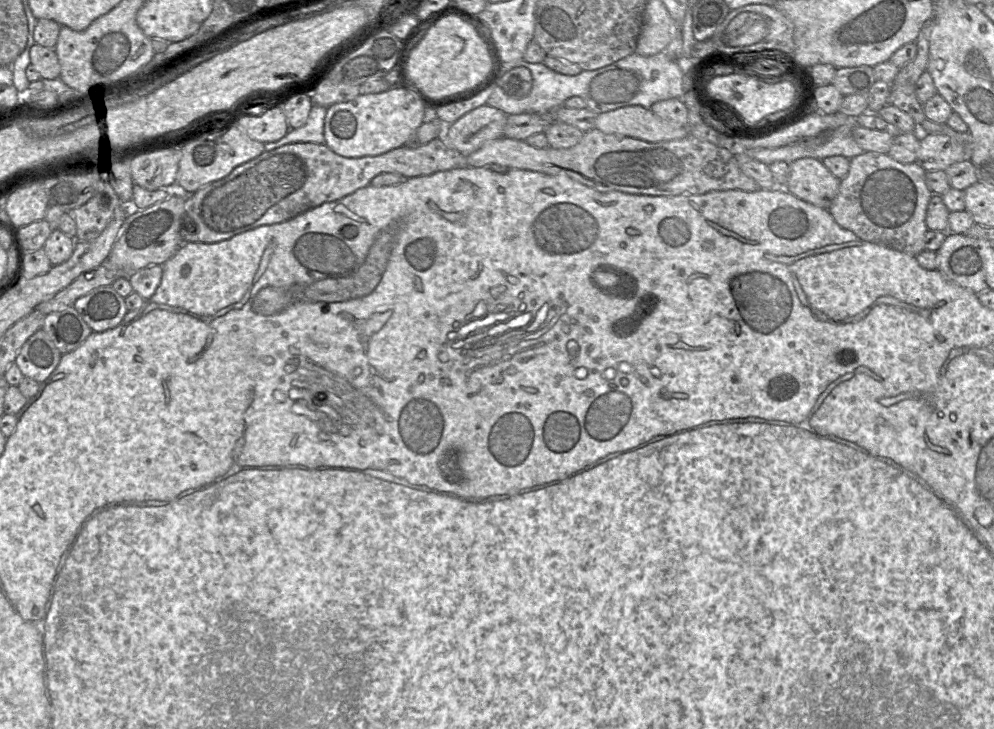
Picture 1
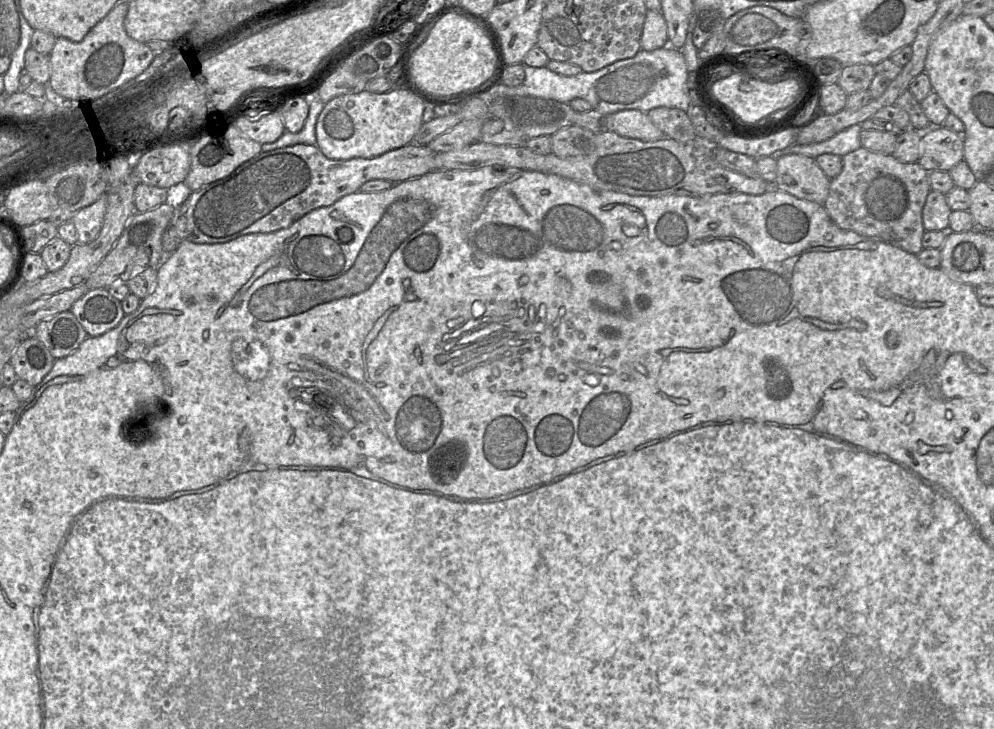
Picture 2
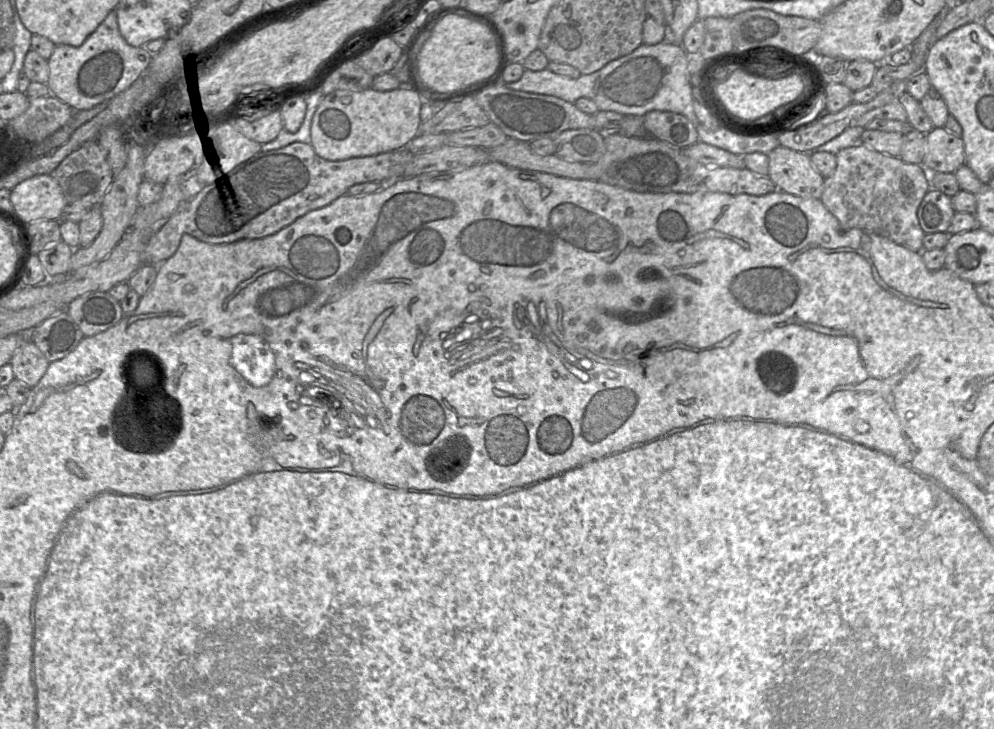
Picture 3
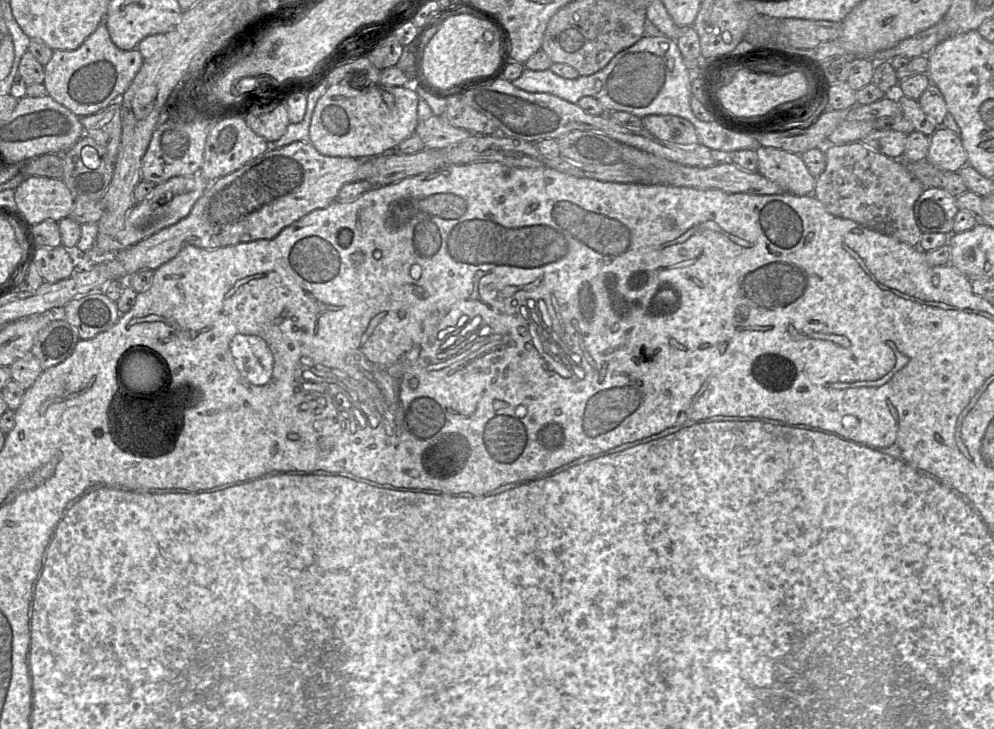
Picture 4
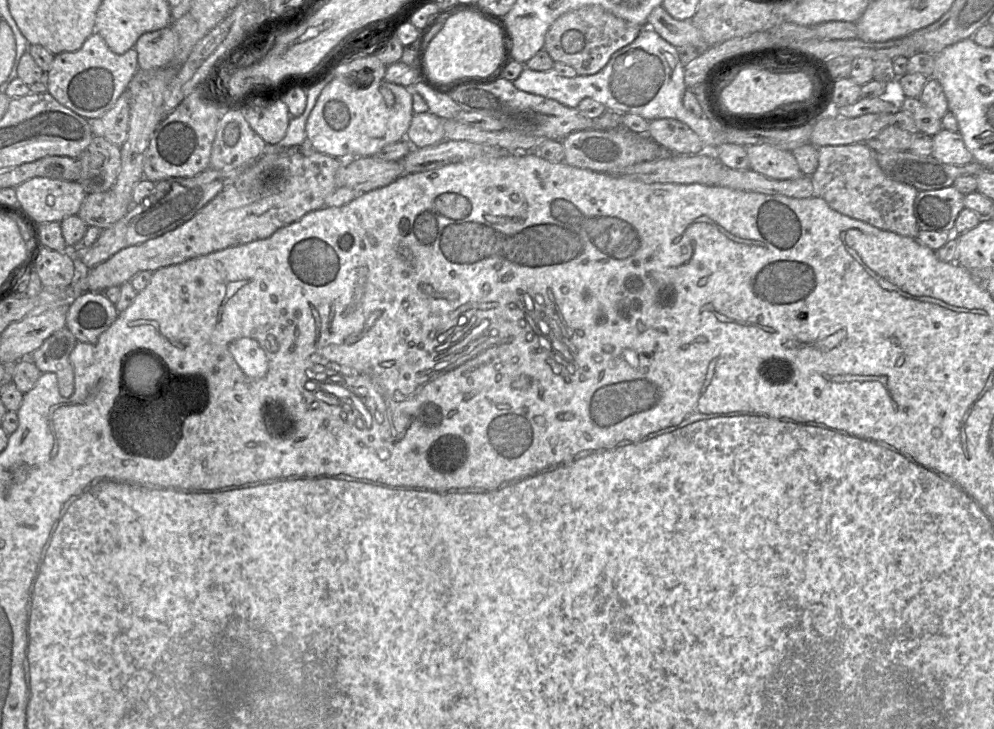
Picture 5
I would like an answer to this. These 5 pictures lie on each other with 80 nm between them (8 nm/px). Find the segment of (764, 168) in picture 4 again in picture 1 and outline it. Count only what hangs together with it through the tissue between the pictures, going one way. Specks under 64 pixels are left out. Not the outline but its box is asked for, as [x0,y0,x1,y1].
[786,158,840,209]

